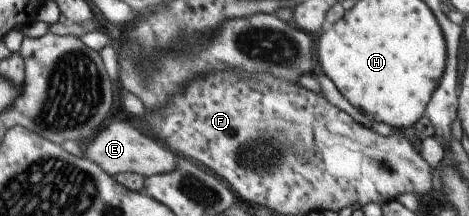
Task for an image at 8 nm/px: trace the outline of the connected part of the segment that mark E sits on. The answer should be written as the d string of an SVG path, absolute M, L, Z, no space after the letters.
M114 120L98 129L84 148L84 156L98 164L110 176L118 173L136 173L147 177L150 175L170 172L175 165L176 154L156 140L144 136L142 132L133 128L128 122Z

